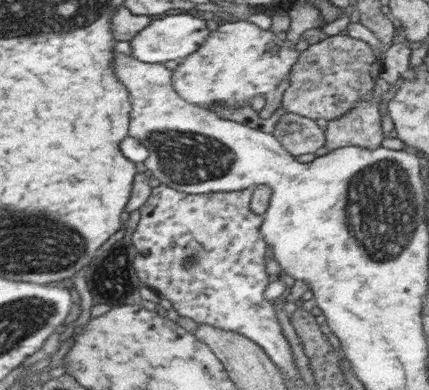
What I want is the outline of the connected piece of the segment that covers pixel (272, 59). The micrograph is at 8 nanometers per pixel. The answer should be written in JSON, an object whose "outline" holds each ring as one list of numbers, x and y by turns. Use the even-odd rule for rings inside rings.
{"outline":[[231,20,219,24,217,30,209,32,206,42,181,60,178,60,177,67,172,70,172,84,178,95,185,101,194,103,198,107,210,109,210,104,218,104,229,109,239,110,244,107,244,102,252,104,255,96,265,94,277,88,282,80,290,76,294,63,298,61,300,51,290,50,280,45,275,33,270,30,263,30,256,24,244,20]]}

